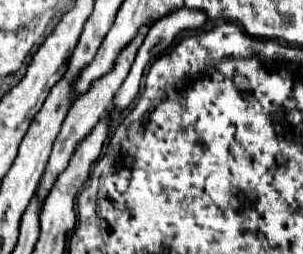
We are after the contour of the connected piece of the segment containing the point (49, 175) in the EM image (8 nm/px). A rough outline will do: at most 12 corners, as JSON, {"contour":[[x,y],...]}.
{"contour":[[137,37],[109,77],[101,77],[59,131],[35,191],[45,203],[77,145],[109,111],[143,39]]}

